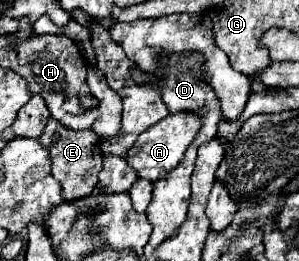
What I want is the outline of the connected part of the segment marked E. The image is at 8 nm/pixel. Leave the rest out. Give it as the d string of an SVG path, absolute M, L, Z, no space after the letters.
M49 117L47 125L45 125L45 129L37 141L49 151L51 173L61 183L65 201L89 195L93 191L93 187L97 185L97 175L101 171L103 151L101 151L101 145L97 141L97 135L93 135L91 129L71 131L67 127L61 127L61 123L57 119Z

